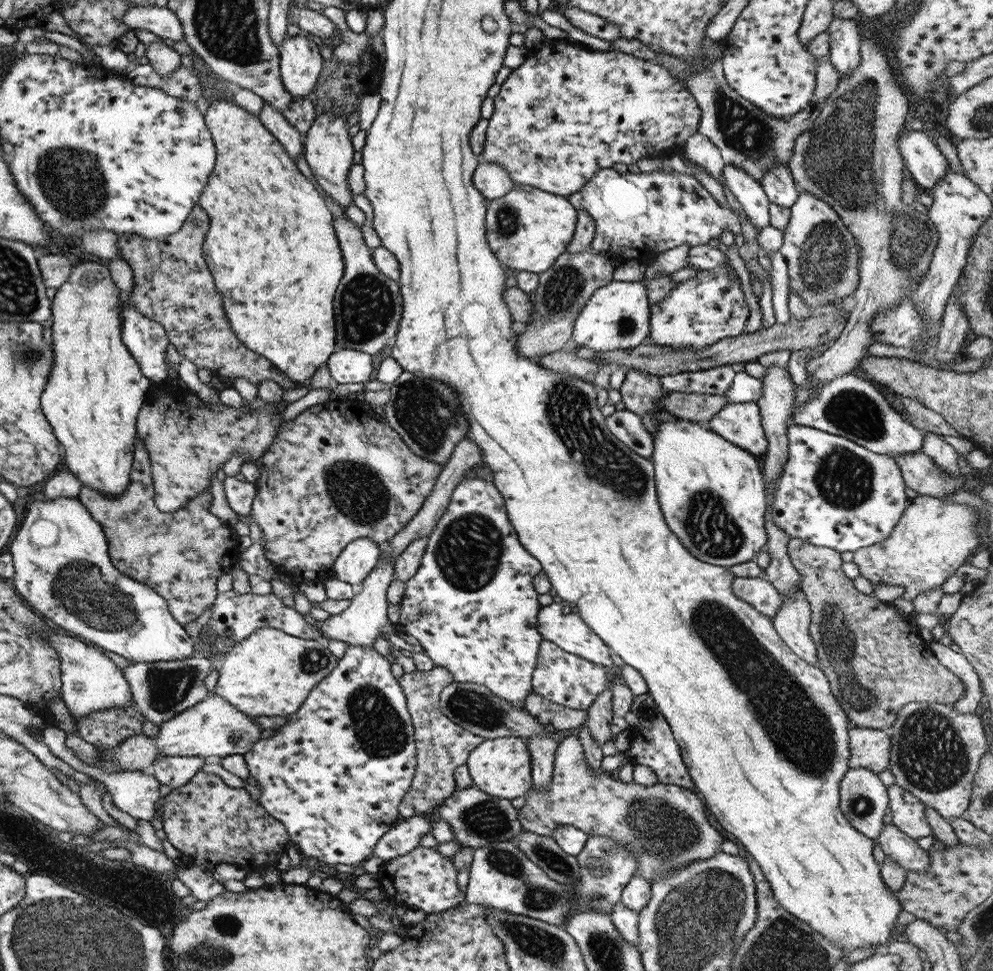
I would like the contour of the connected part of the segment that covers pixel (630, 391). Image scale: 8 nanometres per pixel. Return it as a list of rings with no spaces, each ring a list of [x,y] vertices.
[[[629,368],[625,370],[624,378],[618,389],[620,400],[625,409],[639,415],[645,430],[653,436],[659,423],[662,422],[658,422],[649,413],[666,411],[662,406],[658,406],[658,398],[666,393],[659,383],[659,377]]]

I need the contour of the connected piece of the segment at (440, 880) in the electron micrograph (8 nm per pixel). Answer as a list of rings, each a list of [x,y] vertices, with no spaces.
[[[417,845],[404,856],[383,861],[375,873],[380,890],[393,906],[421,909],[426,915],[443,912],[464,900],[456,879],[456,868],[452,860],[442,856],[433,848]]]

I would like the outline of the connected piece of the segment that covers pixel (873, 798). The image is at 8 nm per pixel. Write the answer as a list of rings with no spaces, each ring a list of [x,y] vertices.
[[[848,768],[840,780],[838,795],[839,810],[849,821],[849,824],[863,836],[870,838],[872,841],[875,840],[883,826],[881,820],[885,816],[885,808],[888,807],[886,788],[879,781],[877,775],[868,768]]]

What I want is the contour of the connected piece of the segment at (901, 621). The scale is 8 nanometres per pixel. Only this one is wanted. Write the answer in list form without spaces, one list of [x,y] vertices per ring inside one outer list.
[[[790,538],[787,543],[787,554],[800,576],[800,590],[809,604],[808,633],[817,652],[816,664],[826,676],[831,694],[847,716],[849,725],[875,730],[889,727],[902,706],[915,701],[953,705],[964,691],[962,682],[937,662],[926,636],[911,624],[909,616],[898,615],[889,604],[857,592],[853,580],[841,570],[839,553],[798,538]]]

